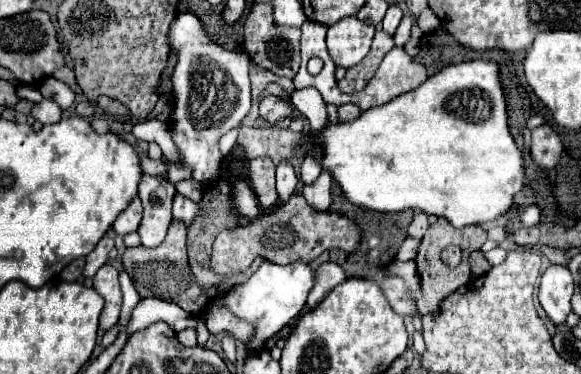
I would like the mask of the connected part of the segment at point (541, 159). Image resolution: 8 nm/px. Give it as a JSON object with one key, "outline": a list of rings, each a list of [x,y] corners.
{"outline":[[[541,124],[531,134],[531,158],[539,164],[541,170],[553,168],[563,152],[563,144],[559,134],[553,130],[551,124]]]}

